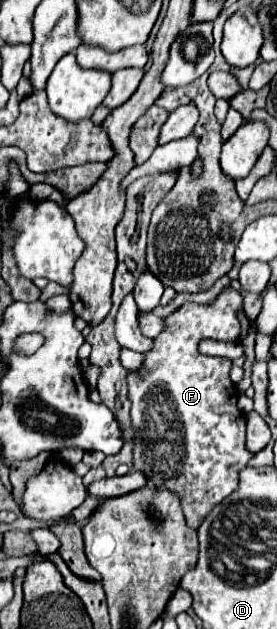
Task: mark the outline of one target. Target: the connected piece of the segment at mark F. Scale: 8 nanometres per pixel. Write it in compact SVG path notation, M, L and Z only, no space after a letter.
M227 288L213 304L185 304L165 320L165 330L155 338L153 350L145 354L141 372L129 372L131 420L135 430L133 464L143 470L149 486L163 486L175 492L181 500L187 524L199 528L205 516L237 488L237 474L253 456L245 448L245 416L237 408L237 390L229 380L231 360L205 356L197 350L201 340L237 340L239 320L237 310L243 308L243 298L235 288Z

